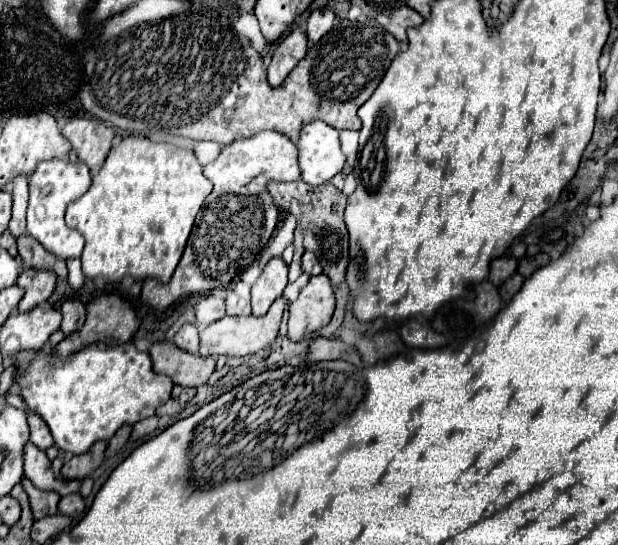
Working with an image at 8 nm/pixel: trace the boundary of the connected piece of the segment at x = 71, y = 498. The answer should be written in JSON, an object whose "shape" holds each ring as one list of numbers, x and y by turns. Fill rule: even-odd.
{"shape":[[68,494,68,496,62,496,60,504,58,504,58,510,66,516,72,516,72,518,78,518,84,514,84,498,80,494]]}

